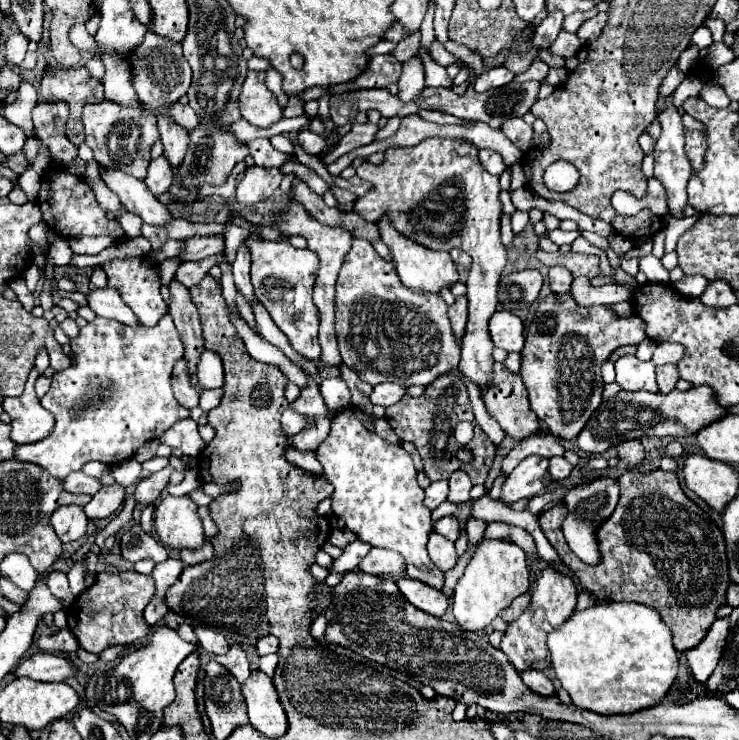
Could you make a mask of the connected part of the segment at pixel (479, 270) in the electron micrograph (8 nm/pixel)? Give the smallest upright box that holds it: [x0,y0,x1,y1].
[354,137,506,387]

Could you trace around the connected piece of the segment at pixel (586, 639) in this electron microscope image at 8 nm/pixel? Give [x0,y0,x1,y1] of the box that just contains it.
[546,603,678,715]

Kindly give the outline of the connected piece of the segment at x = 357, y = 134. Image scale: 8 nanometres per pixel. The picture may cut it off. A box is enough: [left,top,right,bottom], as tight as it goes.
[322,121,380,165]

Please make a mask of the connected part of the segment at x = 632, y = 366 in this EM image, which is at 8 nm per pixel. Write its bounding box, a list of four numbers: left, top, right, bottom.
[616,355,658,391]

